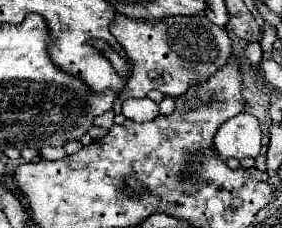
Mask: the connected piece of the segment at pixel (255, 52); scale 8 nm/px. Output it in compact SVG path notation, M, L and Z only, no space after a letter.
M251 42L245 50L245 58L251 62L251 64L259 64L261 58L263 58L263 50L259 46L259 42Z

